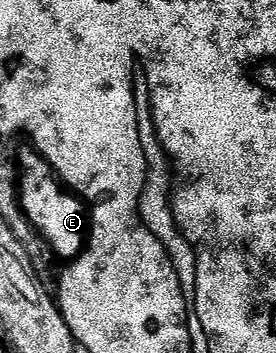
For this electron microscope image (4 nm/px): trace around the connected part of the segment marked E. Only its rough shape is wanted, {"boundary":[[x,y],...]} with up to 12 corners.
{"boundary":[[48,154],[18,174],[26,220],[76,266],[96,239],[96,201]]}

